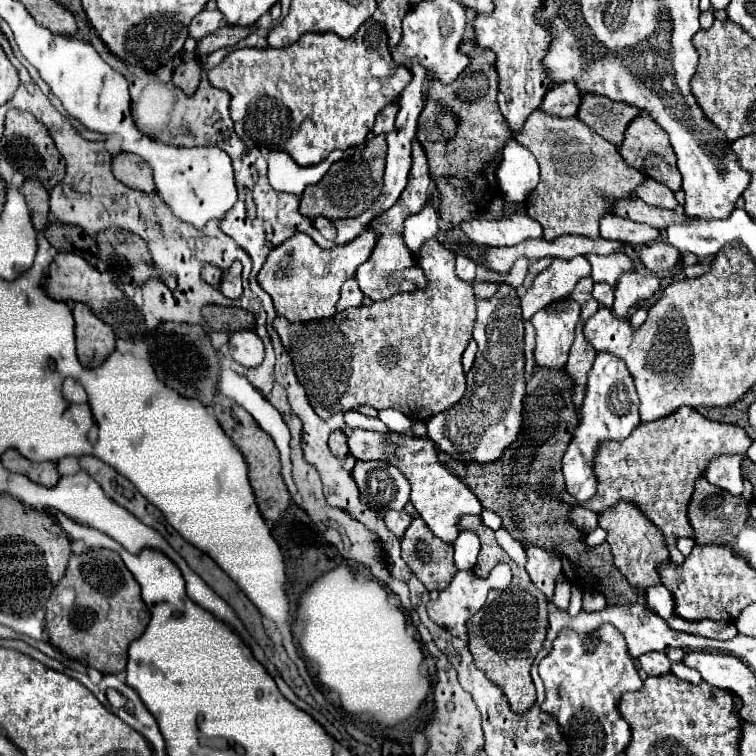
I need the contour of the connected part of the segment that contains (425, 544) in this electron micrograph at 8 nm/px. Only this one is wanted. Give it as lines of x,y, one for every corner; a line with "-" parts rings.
421,517
413,519
405,531
401,539
401,557
429,591
445,589
457,573
453,545
435,537

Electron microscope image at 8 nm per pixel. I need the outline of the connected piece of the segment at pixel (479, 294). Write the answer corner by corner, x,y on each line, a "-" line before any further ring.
497,281
476,282
474,284
474,294
477,299
489,299
497,291

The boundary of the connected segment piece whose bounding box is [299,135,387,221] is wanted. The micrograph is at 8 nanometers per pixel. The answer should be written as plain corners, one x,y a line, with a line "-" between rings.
375,135
371,141
365,143
363,151
355,153
349,159
337,161
331,165
327,175
317,183
309,185
301,195
301,213
309,219
315,217
327,217
327,219
345,219
345,217
357,217
365,209
373,205
373,201
379,197
383,189
383,169
385,169
385,157
387,157
387,141
385,135

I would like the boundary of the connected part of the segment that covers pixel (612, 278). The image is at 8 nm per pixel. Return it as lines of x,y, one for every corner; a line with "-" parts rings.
611,253
611,255
589,255
591,265
591,279
605,281
609,285
615,285
621,273
633,271
631,259
625,253

